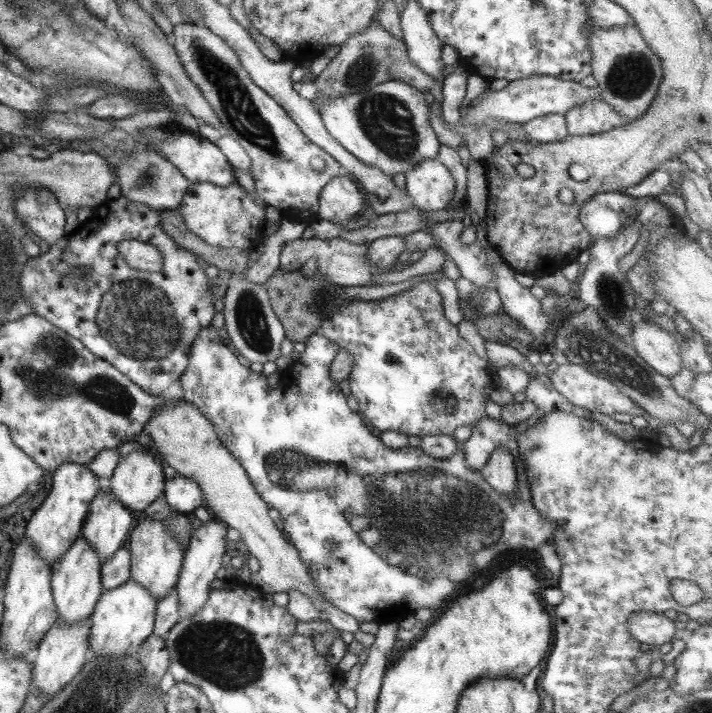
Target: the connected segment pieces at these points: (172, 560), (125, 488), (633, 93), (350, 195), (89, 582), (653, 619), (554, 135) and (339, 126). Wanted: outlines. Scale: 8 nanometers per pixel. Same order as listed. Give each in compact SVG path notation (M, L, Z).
M143 516L137 518L130 529L127 546L131 559L130 578L133 579L133 582L141 584L153 600L158 601L177 582L184 547L175 538L171 538L171 534L165 530L163 520L150 520Z
M137 451L119 458L112 475L104 480L113 500L125 509L143 511L162 496L166 478L153 453Z
M631 20L623 27L611 29L592 28L588 35L589 66L591 76L597 82L599 96L615 112L619 112L628 122L643 116L651 106L651 101L657 94L657 87L661 83L661 60L651 48L645 44L637 28Z
M344 175L327 182L319 193L318 216L339 224L355 220L364 209L362 190Z
M77 536L69 548L51 564L51 596L58 620L65 624L73 624L85 618L89 620L102 591L99 558L93 548L83 540L83 536Z
M633 612L627 618L627 629L633 639L649 644L656 651L660 644L675 637L676 624L659 612Z
M547 114L524 122L525 135L537 144L562 141L568 135L563 114Z
M391 79L365 92L341 94L333 98L323 98L316 90L311 103L319 111L325 130L349 154L363 164L379 168L389 178L395 172L404 176L419 161L437 157L440 144L429 124L430 100L426 93L403 81Z

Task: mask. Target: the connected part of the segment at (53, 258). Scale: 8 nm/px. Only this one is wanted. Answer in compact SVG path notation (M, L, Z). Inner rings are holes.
M119 196L116 199L106 199L101 204L95 206L92 210L95 214L91 214L91 218L87 219L87 222L83 221L79 223L79 232L87 230L87 234L81 238L81 246L79 246L79 240L69 240L69 233L64 234L59 240L57 240L54 246L46 247L41 251L40 255L35 258L30 258L23 263L19 268L19 286L21 298L27 306L31 307L31 313L40 316L41 318L49 321L54 327L61 329L65 334L81 341L85 348L95 355L98 359L104 360L114 370L117 370L121 375L125 376L132 384L135 384L142 392L149 394L149 396L158 396L165 393L168 386L173 381L177 381L181 374L185 371L187 362L187 354L189 354L189 346L191 342L195 340L197 332L205 326L210 326L211 318L215 310L213 309L213 300L211 294L209 294L209 278L205 276L203 268L195 261L195 255L184 248L181 248L172 238L169 238L163 229L161 228L161 218L156 210L151 207L129 201L129 199ZM123 240L137 240L139 242L145 242L145 244L151 244L153 248L157 248L159 254L161 254L161 271L158 273L153 272L141 272L133 270L126 265L123 258L117 253L117 244L123 242ZM79 265L85 269L85 274L81 278L75 278L73 276L72 266Z

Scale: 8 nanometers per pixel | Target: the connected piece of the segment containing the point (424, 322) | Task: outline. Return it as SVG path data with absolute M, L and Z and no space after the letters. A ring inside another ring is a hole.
M421 281L395 296L379 300L347 300L337 312L321 320L318 332L353 355L349 380L351 396L357 400L357 413L361 413L373 428L381 432L397 432L405 437L452 435L459 426L471 426L485 419L485 404L489 401L486 386L490 380L486 361L478 357L473 348L456 332L457 326L443 315L435 284ZM444 389L454 401L450 414L438 414L432 406L432 397Z

